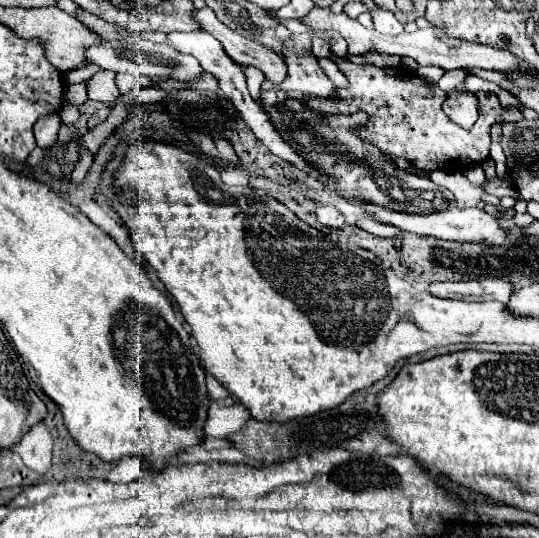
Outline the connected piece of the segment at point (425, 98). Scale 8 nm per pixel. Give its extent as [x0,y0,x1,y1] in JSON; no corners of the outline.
[308,55,520,169]

